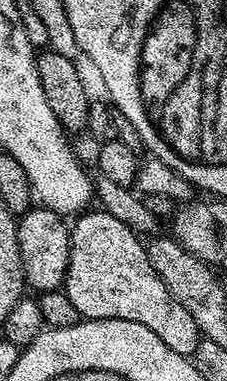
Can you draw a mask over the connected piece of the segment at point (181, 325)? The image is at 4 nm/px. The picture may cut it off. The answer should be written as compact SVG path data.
M87 210L70 225L71 253L69 254L69 270L63 283L69 302L77 306L80 317L84 320L126 320L145 326L145 330L153 330L161 342L177 354L188 358L194 357L201 339L197 322L193 322L193 314L169 294L165 282L153 270L149 262L149 254L144 241L130 228L121 222L121 218L113 218L113 214L96 210Z

